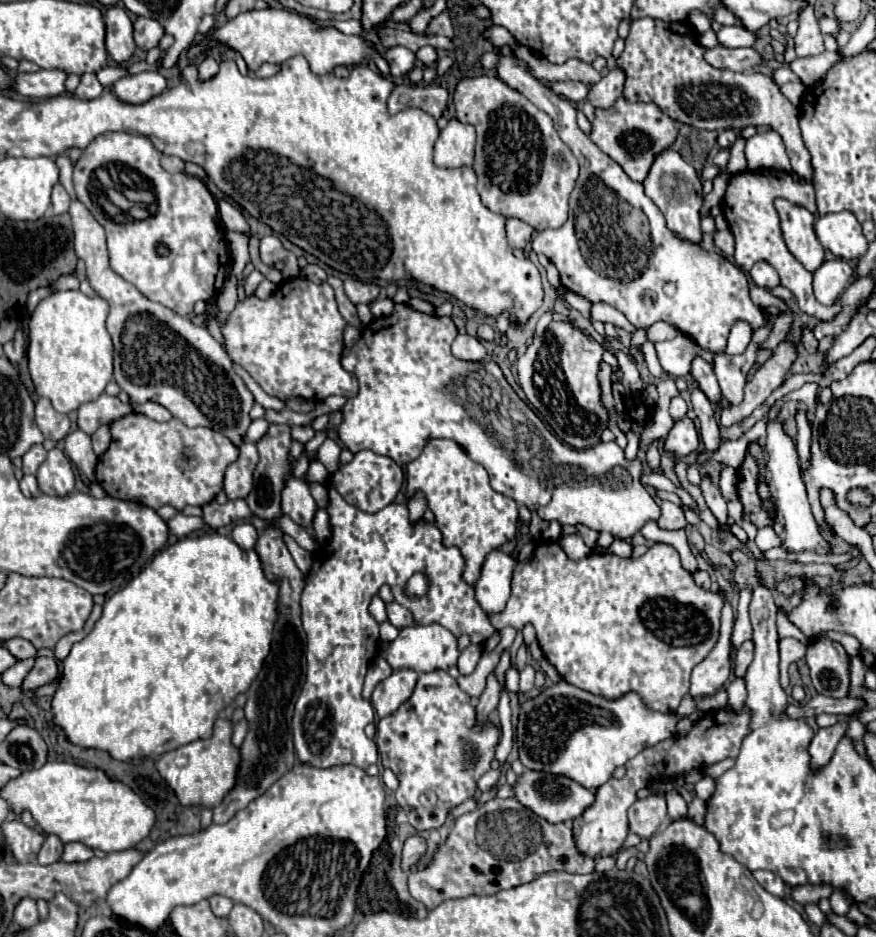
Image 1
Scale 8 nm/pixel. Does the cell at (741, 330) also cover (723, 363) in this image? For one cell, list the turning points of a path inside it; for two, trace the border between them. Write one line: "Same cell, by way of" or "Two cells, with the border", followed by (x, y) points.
Two cells, with the border (725, 351), (731, 355), (743, 354), (748, 349), (754, 332)

